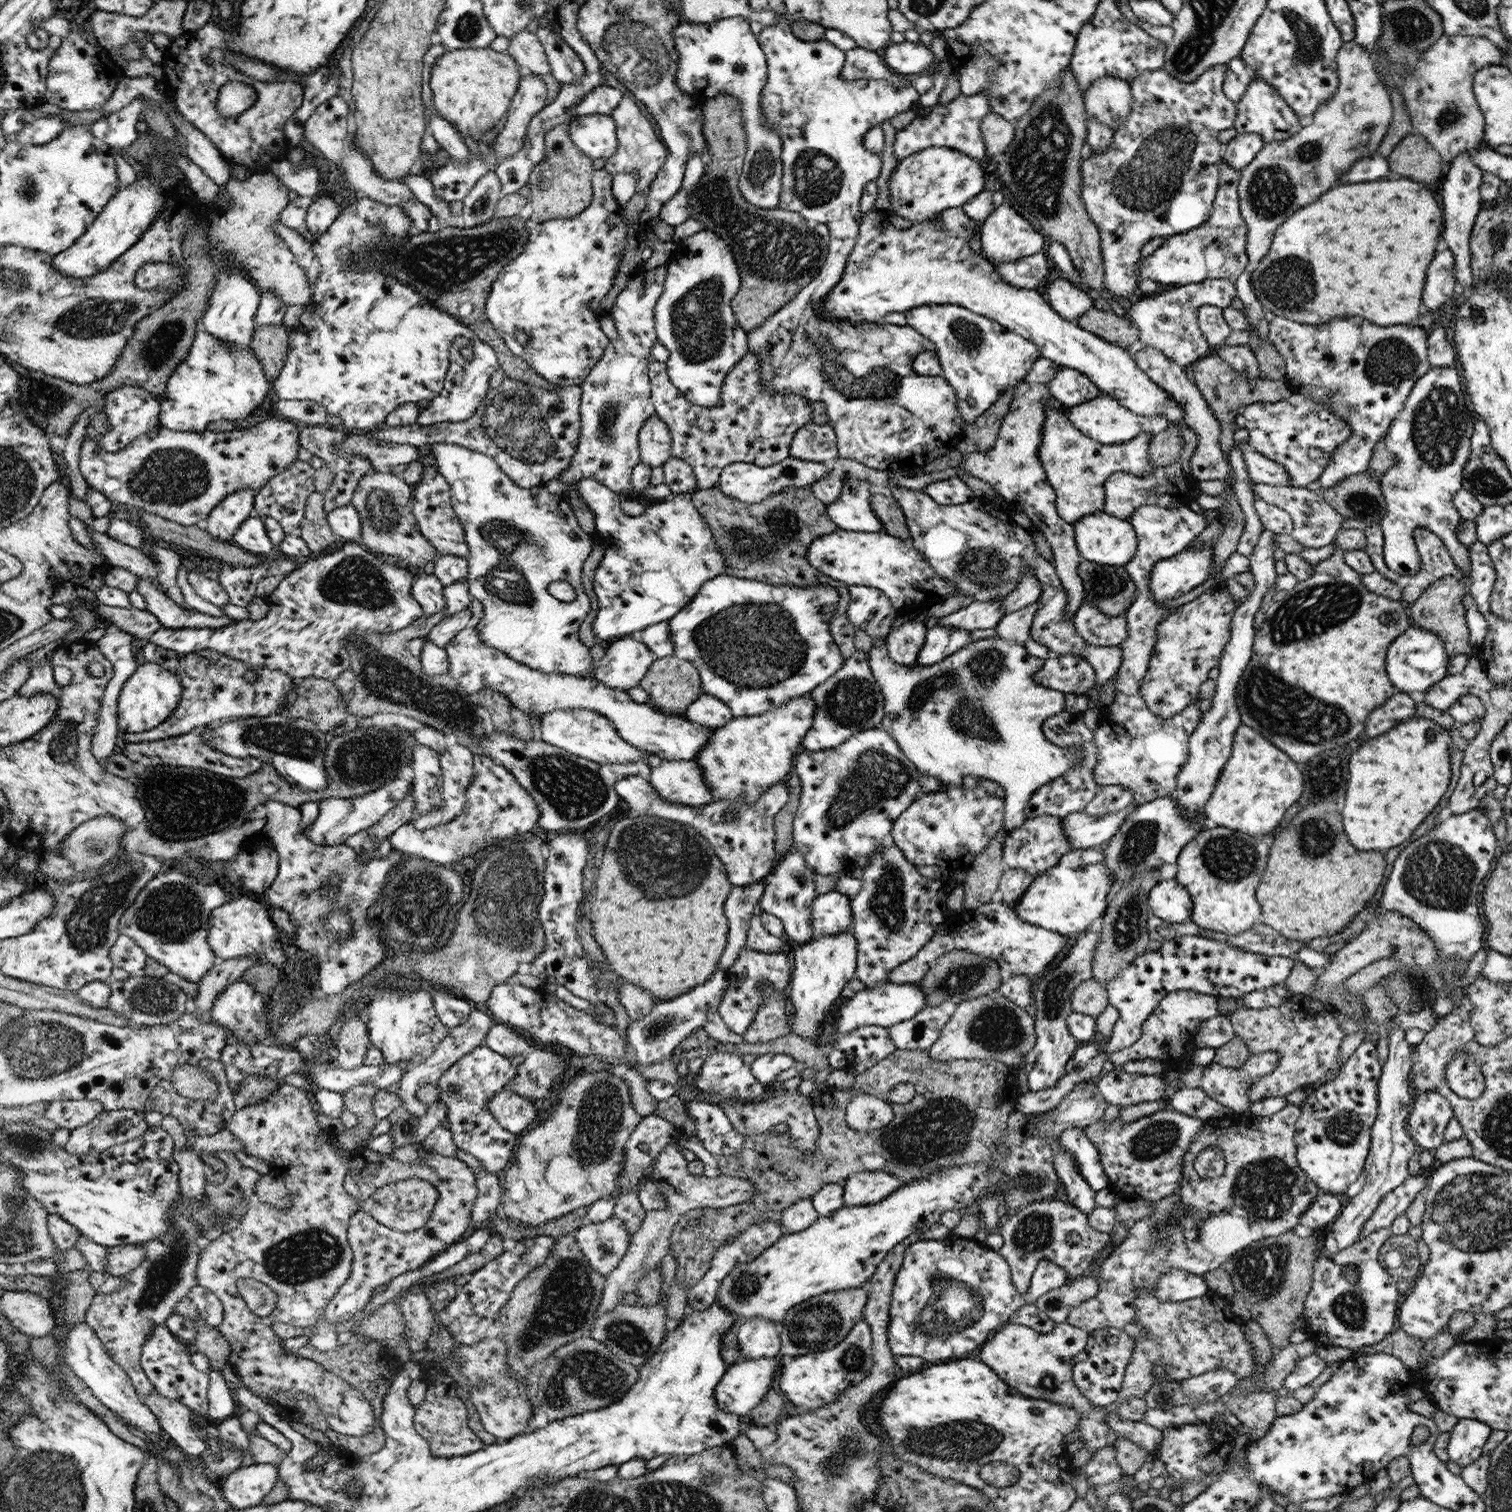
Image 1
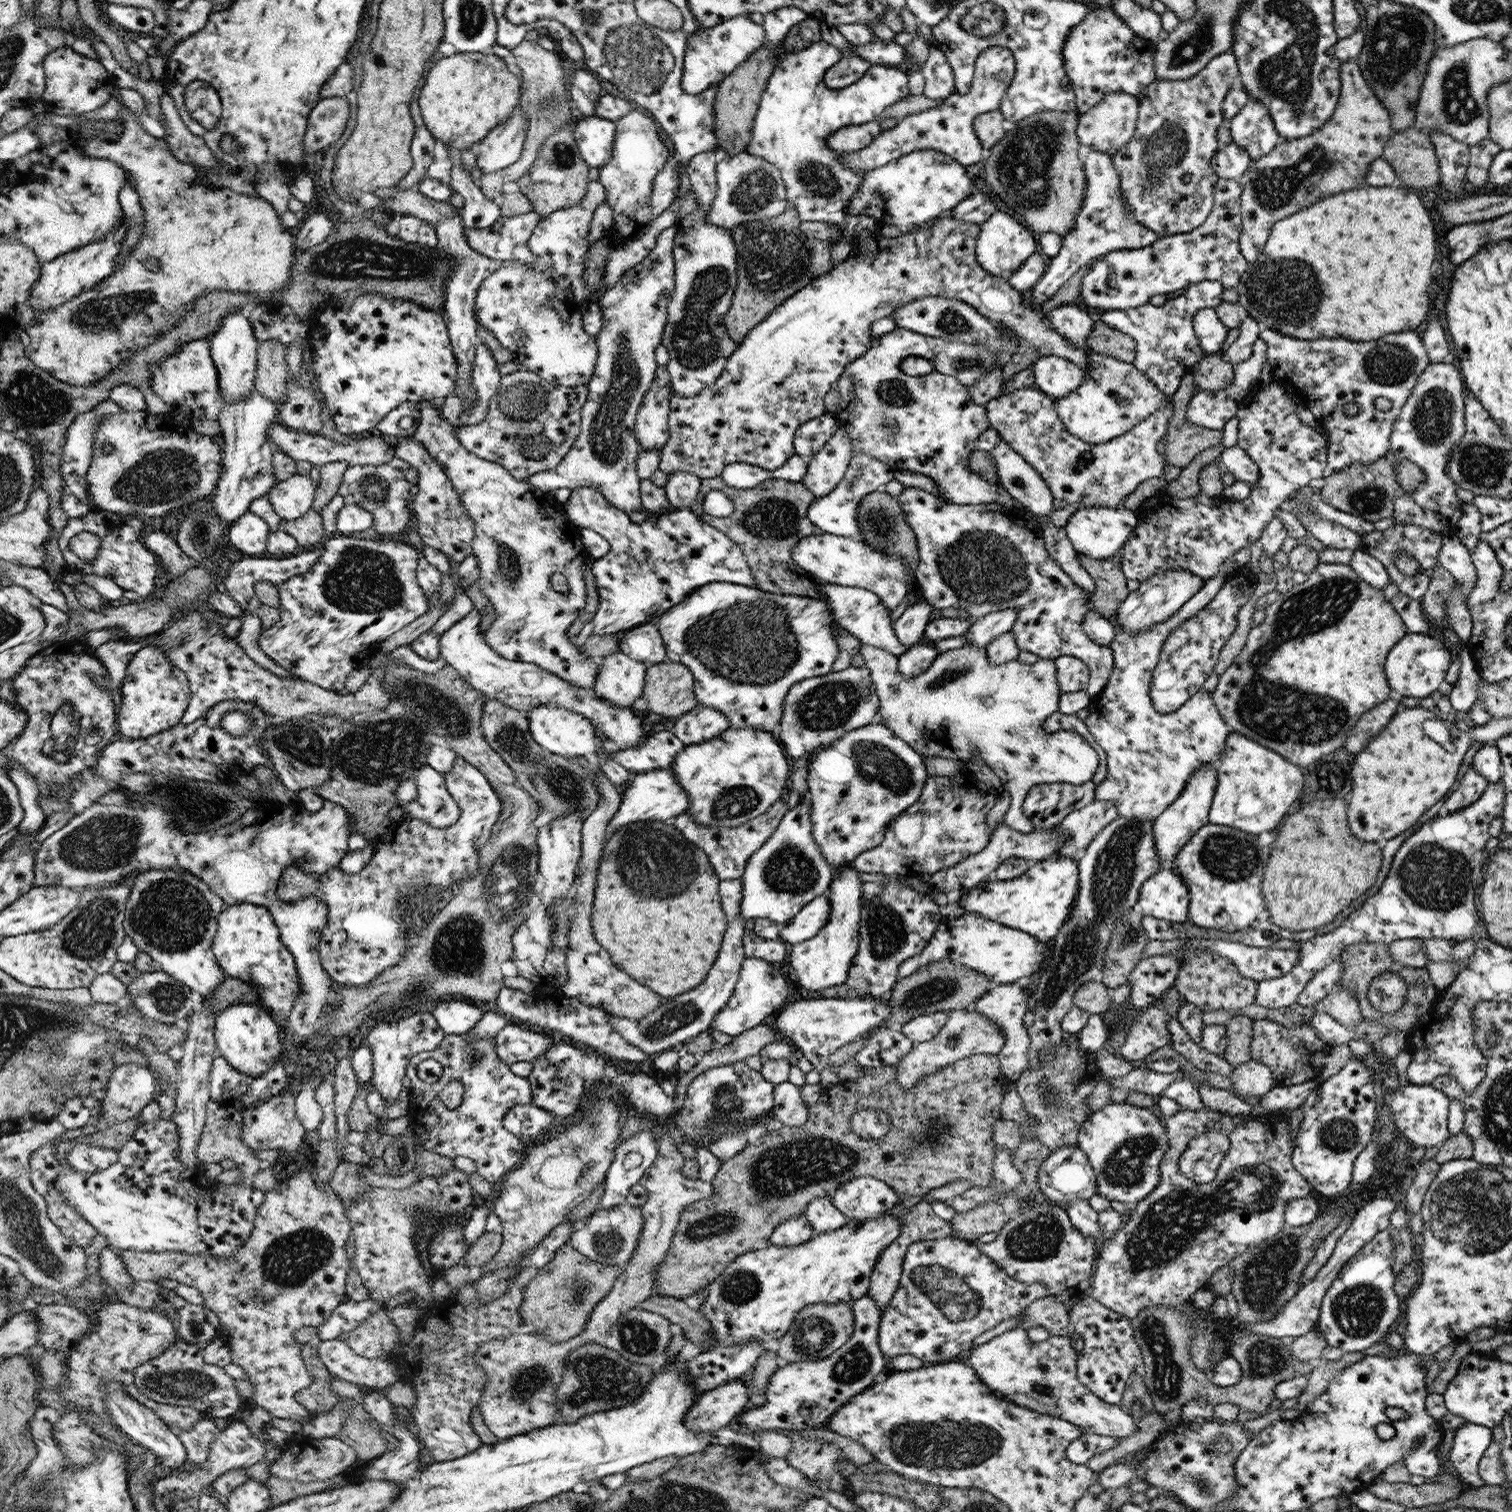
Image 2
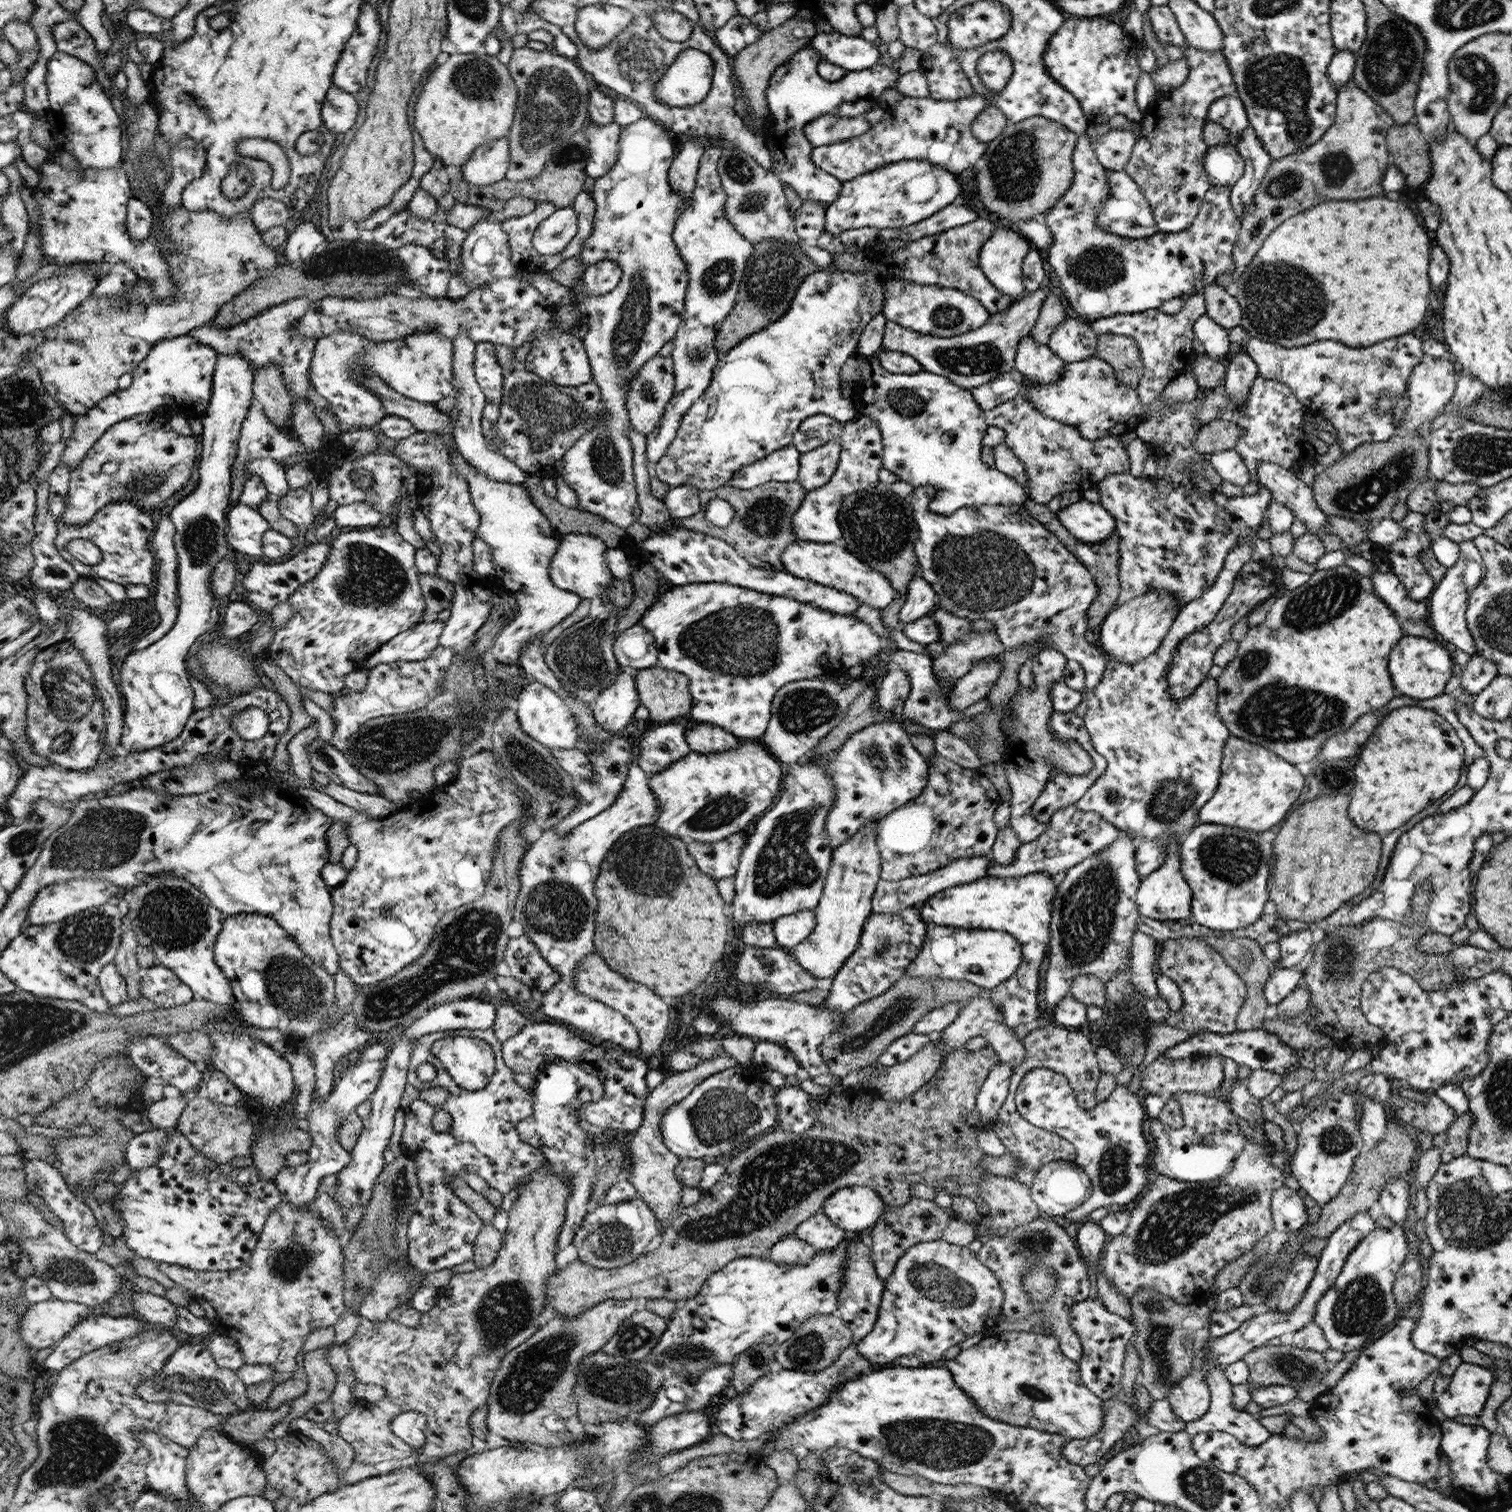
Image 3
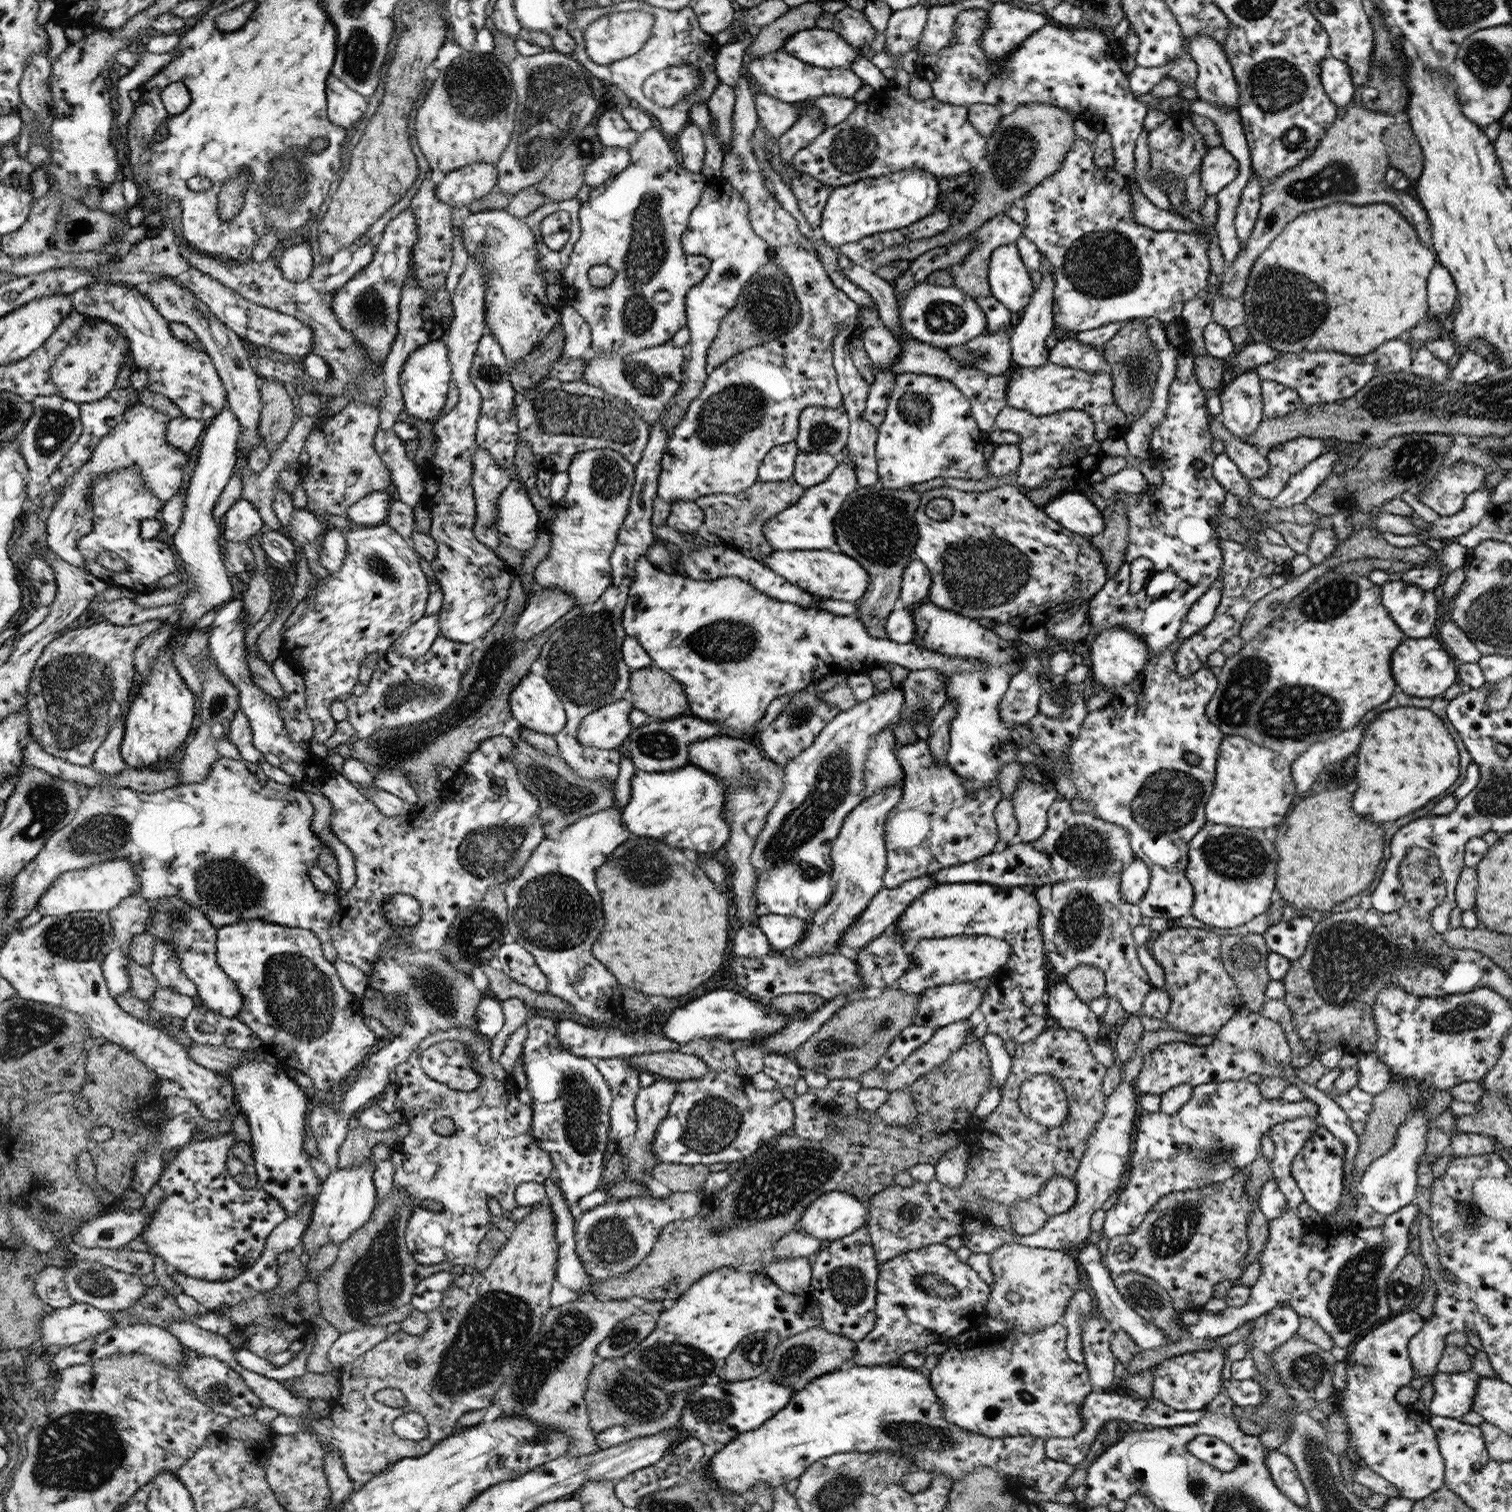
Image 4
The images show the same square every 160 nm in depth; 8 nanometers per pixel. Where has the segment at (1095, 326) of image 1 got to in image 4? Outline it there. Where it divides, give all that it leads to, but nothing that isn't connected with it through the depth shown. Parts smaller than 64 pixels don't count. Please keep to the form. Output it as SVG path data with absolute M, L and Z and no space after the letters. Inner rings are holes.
M1138 321L1123 324L1122 328L1104 344L1102 354L1108 362L1108 368L1113 380L1113 395L1116 404L1124 411L1128 427L1136 422L1151 404L1154 385L1159 376L1161 362L1158 352L1147 333L1148 327Z

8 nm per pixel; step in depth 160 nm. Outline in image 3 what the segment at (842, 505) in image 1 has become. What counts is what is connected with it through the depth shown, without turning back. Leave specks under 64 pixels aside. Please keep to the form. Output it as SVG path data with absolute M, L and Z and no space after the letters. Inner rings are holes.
M856 414L852 419L844 423L844 430L841 432L841 453L838 466L832 478L820 486L820 488L810 490L805 496L804 502L794 511L792 518L793 532L797 540L807 540L808 542L828 542L833 543L838 538L844 536L844 530L840 523L840 510L845 496L866 490L870 487L880 485L880 470L883 470L884 448L881 440L881 430L879 426L868 416Z

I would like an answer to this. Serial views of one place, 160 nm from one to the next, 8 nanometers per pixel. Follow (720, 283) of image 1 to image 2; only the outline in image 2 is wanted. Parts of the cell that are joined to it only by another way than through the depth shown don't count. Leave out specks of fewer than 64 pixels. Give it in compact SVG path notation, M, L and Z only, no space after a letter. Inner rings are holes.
M714 151L702 152L689 160L689 179L697 198L698 210L686 216L678 224L678 248L674 248L673 256L678 256L678 292L674 292L674 304L669 304L669 320L663 332L661 344L669 353L670 361L666 364L671 376L675 395L678 397L693 398L702 390L712 387L717 378L724 372L725 364L730 356L738 350L736 344L724 326L724 316L728 314L733 304L733 296L737 290L737 263L739 250L729 229L714 226L706 222L706 209L717 198L717 158Z

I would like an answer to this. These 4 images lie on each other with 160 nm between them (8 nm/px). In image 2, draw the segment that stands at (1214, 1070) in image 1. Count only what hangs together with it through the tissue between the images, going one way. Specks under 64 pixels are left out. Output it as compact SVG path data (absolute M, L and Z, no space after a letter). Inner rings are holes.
M1252 1059L1234 1067L1228 1078L1234 1084L1232 1094L1239 1099L1246 1096L1262 1098L1276 1083L1272 1070L1266 1064Z

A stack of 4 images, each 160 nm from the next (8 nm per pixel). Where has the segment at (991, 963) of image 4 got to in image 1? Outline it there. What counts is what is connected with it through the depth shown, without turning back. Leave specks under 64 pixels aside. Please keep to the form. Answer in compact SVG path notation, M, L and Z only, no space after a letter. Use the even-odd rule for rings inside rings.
M998 897L971 910L959 912L946 912L943 921L938 926L934 936L917 952L916 956L903 962L897 968L894 968L889 975L889 981L896 984L904 984L906 982L917 983L928 971L929 968L938 960L939 956L952 950L969 950L986 958L993 958L999 963L1001 970L1008 970L1014 976L1026 974L1032 977L1040 974L1060 954L1060 950L1066 946L1066 934L1058 934L1033 924L1028 924L1020 920L1015 915L1014 909L1004 904Z

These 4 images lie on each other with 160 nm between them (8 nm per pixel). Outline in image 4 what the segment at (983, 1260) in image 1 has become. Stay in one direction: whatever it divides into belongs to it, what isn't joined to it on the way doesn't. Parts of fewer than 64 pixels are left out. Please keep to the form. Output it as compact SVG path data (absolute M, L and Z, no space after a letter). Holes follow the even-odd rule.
M944 1243L930 1244L887 1260L880 1264L880 1278L877 1280L877 1324L866 1338L856 1342L853 1361L858 1366L889 1366L899 1363L905 1352L936 1342L950 1342L961 1332L975 1330L988 1320L985 1306L990 1291L990 1285L967 1262L962 1263L956 1251Z

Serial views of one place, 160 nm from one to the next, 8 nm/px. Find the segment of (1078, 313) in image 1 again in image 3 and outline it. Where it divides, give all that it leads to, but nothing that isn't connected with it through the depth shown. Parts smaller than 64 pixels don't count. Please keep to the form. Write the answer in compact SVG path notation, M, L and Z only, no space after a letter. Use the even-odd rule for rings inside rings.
M1068 317L1056 327L1047 345L1066 363L1084 361L1096 356L1097 334L1090 321Z

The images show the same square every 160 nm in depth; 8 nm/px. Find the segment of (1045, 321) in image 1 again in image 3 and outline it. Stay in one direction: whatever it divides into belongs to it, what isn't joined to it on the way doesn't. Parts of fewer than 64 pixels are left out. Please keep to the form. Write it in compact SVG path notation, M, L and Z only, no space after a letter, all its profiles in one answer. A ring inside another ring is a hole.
M979 218L970 224L909 242L906 248L890 256L878 253L873 255L876 259L874 267L866 273L816 270L807 274L787 314L751 334L718 361L713 368L713 380L708 390L683 416L676 438L651 468L655 477L670 487L689 484L699 492L714 490L729 484L735 472L788 447L801 423L809 416L831 416L844 424L858 414L855 402L842 398L840 394L840 366L856 352L856 344L860 344L870 320L883 311L885 284L890 279L955 288L973 296L990 314L1006 310L1013 300L994 288L979 265L980 249L994 234L997 227L994 223L993 218Z

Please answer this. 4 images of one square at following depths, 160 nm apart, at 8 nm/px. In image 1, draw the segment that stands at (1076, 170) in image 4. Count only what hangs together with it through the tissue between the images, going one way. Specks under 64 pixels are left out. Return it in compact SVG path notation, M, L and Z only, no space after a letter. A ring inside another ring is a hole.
M1221 160L1219 183L1211 216L1197 229L1167 237L1151 256L1140 257L1136 262L1138 284L1146 278L1157 282L1160 289L1184 286L1212 278L1228 278L1235 282L1237 276L1251 266L1245 247L1247 225L1241 216L1237 193L1240 175L1240 170Z

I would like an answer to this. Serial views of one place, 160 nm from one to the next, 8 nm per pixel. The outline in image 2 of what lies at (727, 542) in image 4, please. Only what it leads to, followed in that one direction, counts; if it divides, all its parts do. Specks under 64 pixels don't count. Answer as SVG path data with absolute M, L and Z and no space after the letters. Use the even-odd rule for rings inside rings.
M721 477L702 479L698 499L689 509L702 521L714 528L721 529L744 550L746 562L755 578L758 589L768 593L813 597L828 603L828 599L818 591L822 581L804 576L793 560L794 548L800 540L817 532L816 524L808 518L810 506L816 502L813 492L805 484L782 479L770 479L751 489L732 488ZM711 490L721 490L732 500L735 509L728 518L716 518L706 514L702 503Z

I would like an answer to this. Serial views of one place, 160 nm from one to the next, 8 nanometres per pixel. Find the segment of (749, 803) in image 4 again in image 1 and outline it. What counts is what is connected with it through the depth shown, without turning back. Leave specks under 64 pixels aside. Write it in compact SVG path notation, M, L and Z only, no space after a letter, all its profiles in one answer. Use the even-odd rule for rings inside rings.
M704 693L683 713L686 720L711 730L724 727L733 719L733 712L728 705Z

